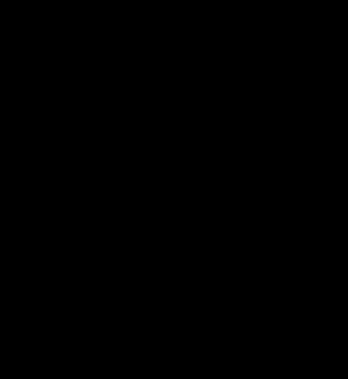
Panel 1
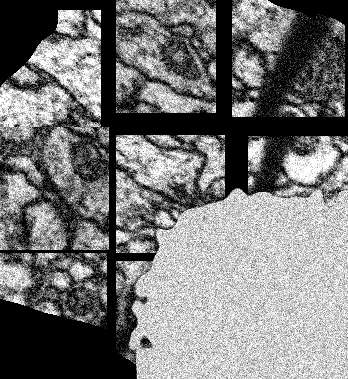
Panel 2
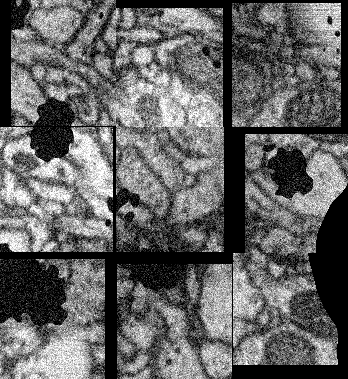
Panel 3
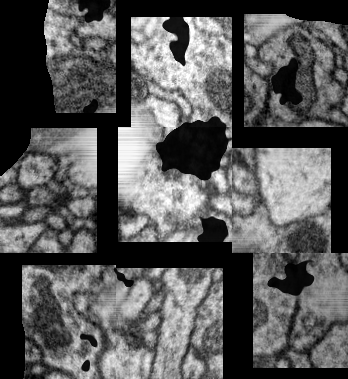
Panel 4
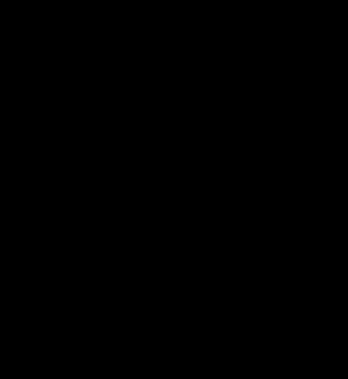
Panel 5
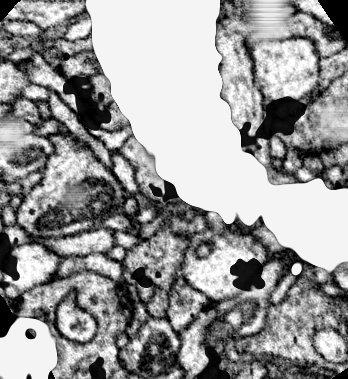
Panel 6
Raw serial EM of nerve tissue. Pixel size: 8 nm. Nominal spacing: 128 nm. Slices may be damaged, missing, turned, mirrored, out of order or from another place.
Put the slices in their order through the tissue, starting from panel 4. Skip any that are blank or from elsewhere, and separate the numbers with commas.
4, 2, 3, 6

